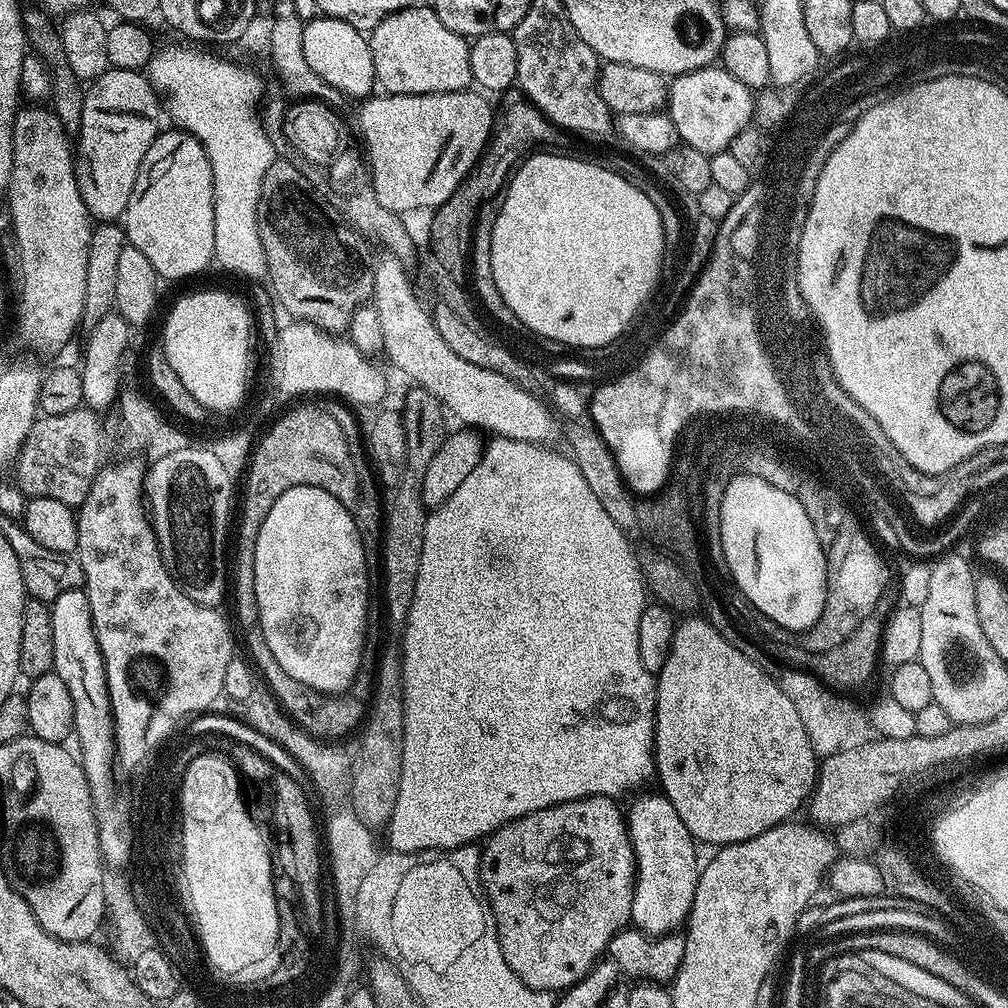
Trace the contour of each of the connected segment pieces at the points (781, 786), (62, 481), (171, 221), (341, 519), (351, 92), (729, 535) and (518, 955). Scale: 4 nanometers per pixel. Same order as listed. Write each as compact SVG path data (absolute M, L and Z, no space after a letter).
M699 615L692 616L675 625L672 629L672 645L670 654L662 666L662 670L655 677L656 681L656 733L652 739L654 745L654 776L658 781L662 794L678 810L678 818L682 818L686 830L690 830L693 840L704 844L737 844L746 842L750 838L758 838L766 830L785 823L796 811L805 807L806 801L811 797L812 790L816 786L816 774L818 771L818 757L811 748L810 738L807 737L806 729L794 710L794 705L782 694L782 690L774 682L770 675L763 672L758 666L750 662L739 650L734 650L724 638L711 626L708 619Z
M81 406L68 414L58 414L57 417L41 415L36 420L14 461L14 469L16 468L14 484L25 497L58 498L58 502L79 506L86 498L86 494L90 494L90 486L102 467L100 455L108 444L108 436L96 416L99 415L93 409Z
M161 131L150 150L146 150L122 227L127 243L146 254L157 277L184 280L198 275L208 263L211 265L216 254L214 182L202 142L188 132L171 131Z
M294 486L286 490L286 494L278 497L278 502L270 506L270 514L262 522L258 530L258 538L254 546L252 555L252 569L254 570L254 594L256 595L256 605L258 606L258 615L260 616L260 629L266 638L266 646L274 654L278 666L290 674L299 684L306 688L311 688L314 692L323 692L325 694L344 694L349 691L352 679L362 672L360 659L362 658L364 635L367 632L367 610L370 605L370 591L368 589L369 574L367 572L366 556L363 554L362 540L359 538L358 526L342 506L334 498L334 494L326 494L318 486Z
M323 14L307 21L302 34L302 54L314 74L338 89L344 98L367 98L373 95L377 82L368 36L350 26L350 22L342 22L338 18L330 18Z
M736 474L733 480L731 477L725 483L724 492L720 495L718 511L720 511L720 548L724 551L728 572L732 575L733 582L736 583L737 590L735 591L742 594L743 598L748 600L766 619L776 620L777 624L788 624L788 628L804 629L804 624L810 624L812 620L816 620L820 604L824 604L824 572L828 568L828 557L825 545L814 530L814 522L810 522L806 510L802 510L802 502L798 502L798 498L793 498L791 495L782 494L777 487L770 486L761 476Z
M587 796L581 800L562 802L511 820L483 841L480 853L480 882L496 919L496 933L502 946L502 954L510 970L514 970L514 974L518 974L518 978L522 978L522 982L526 982L526 986L534 990L560 994L565 988L572 988L607 953L608 943L614 938L614 934L632 919L632 899L636 889L636 855L628 837L625 813L616 804L619 803L611 796Z

